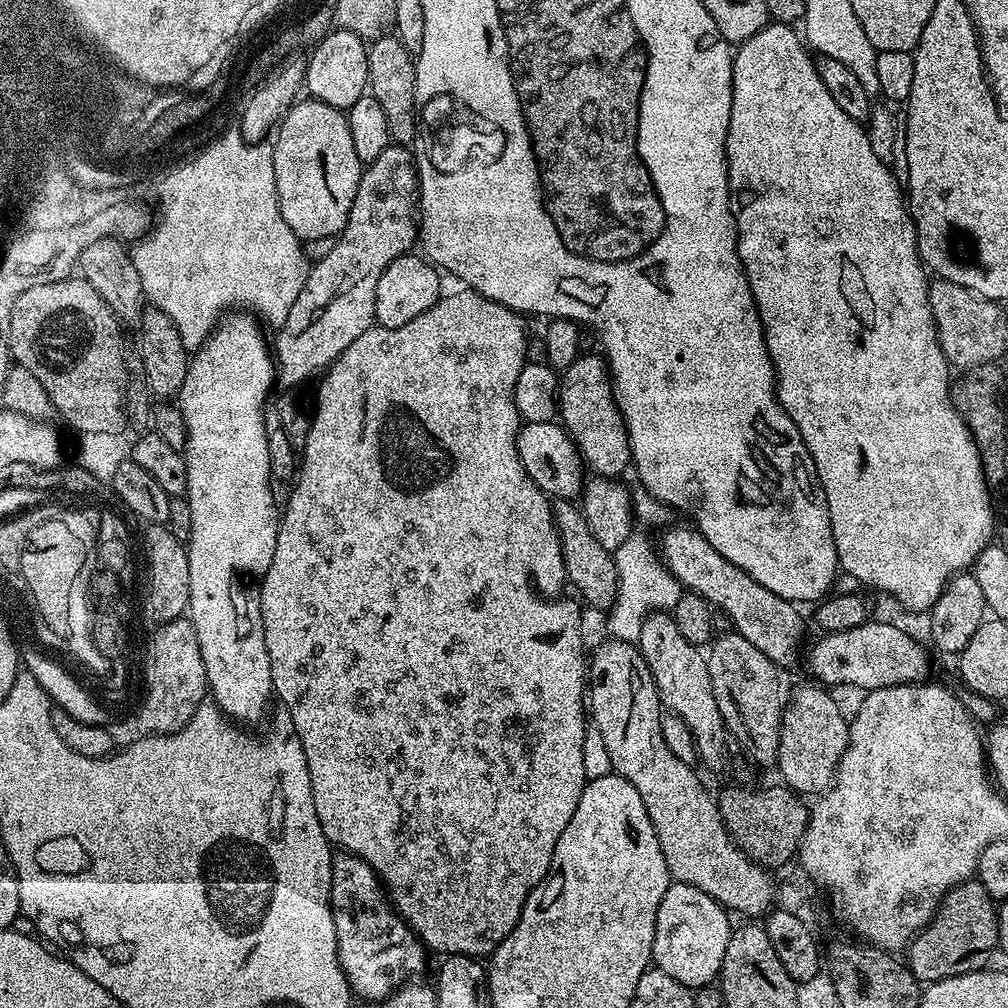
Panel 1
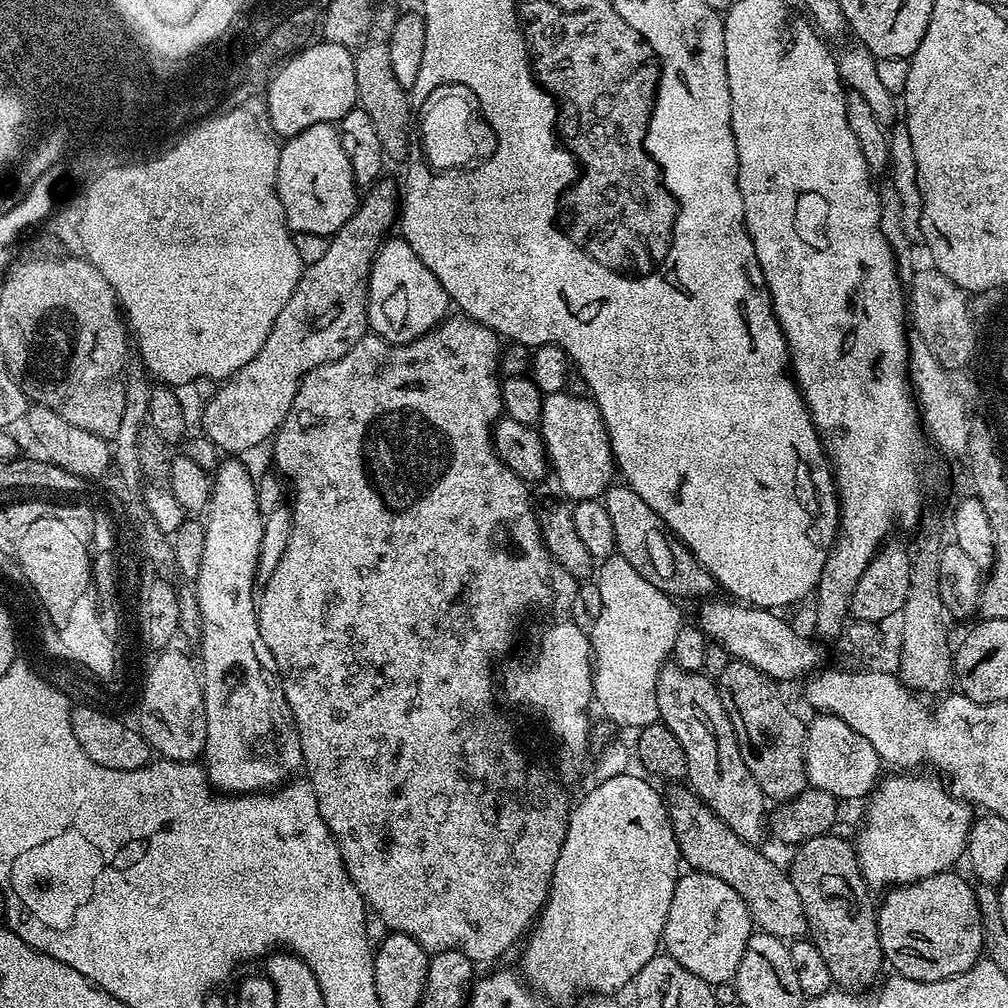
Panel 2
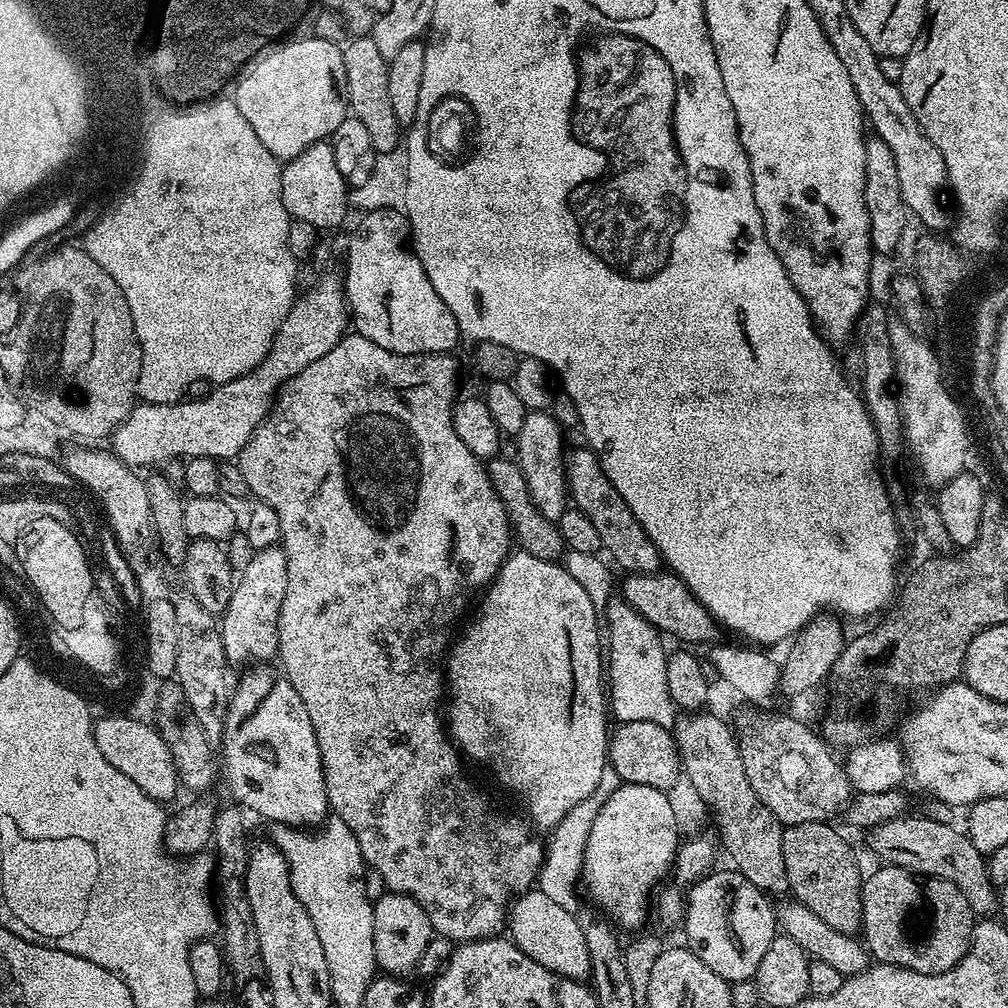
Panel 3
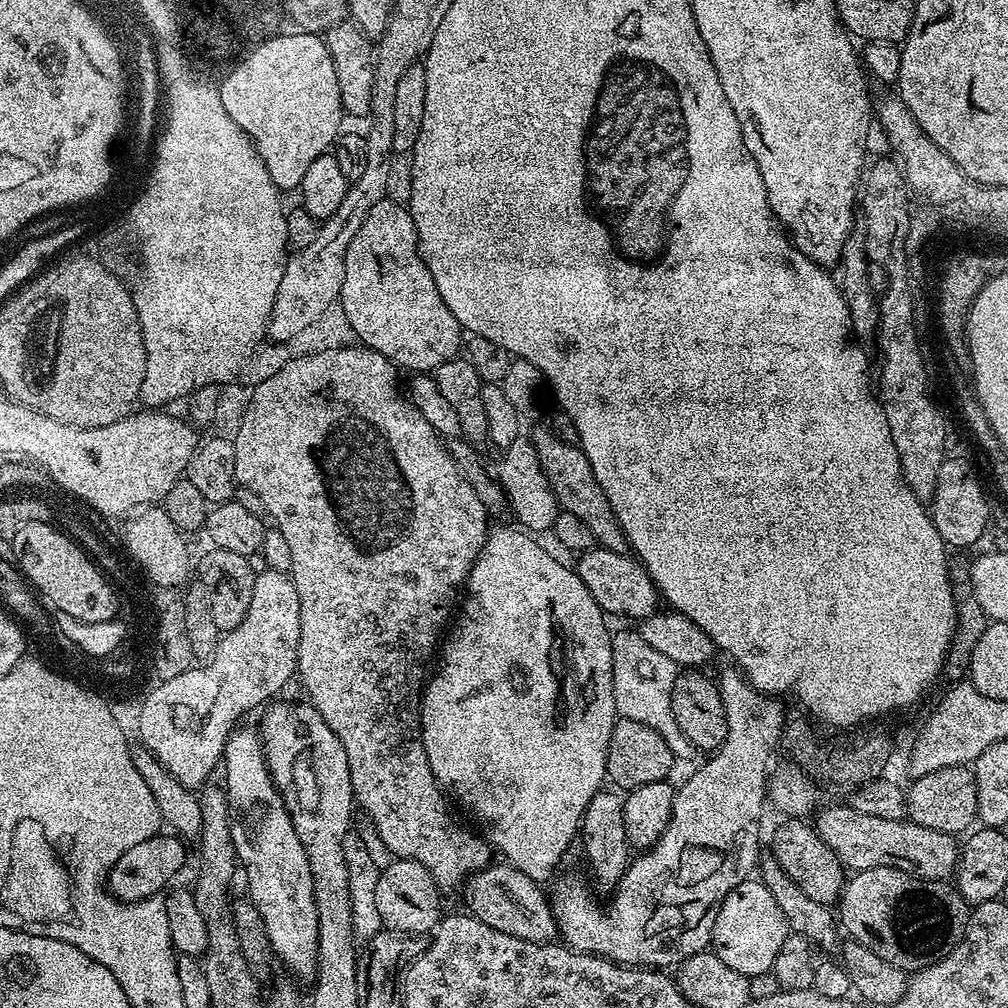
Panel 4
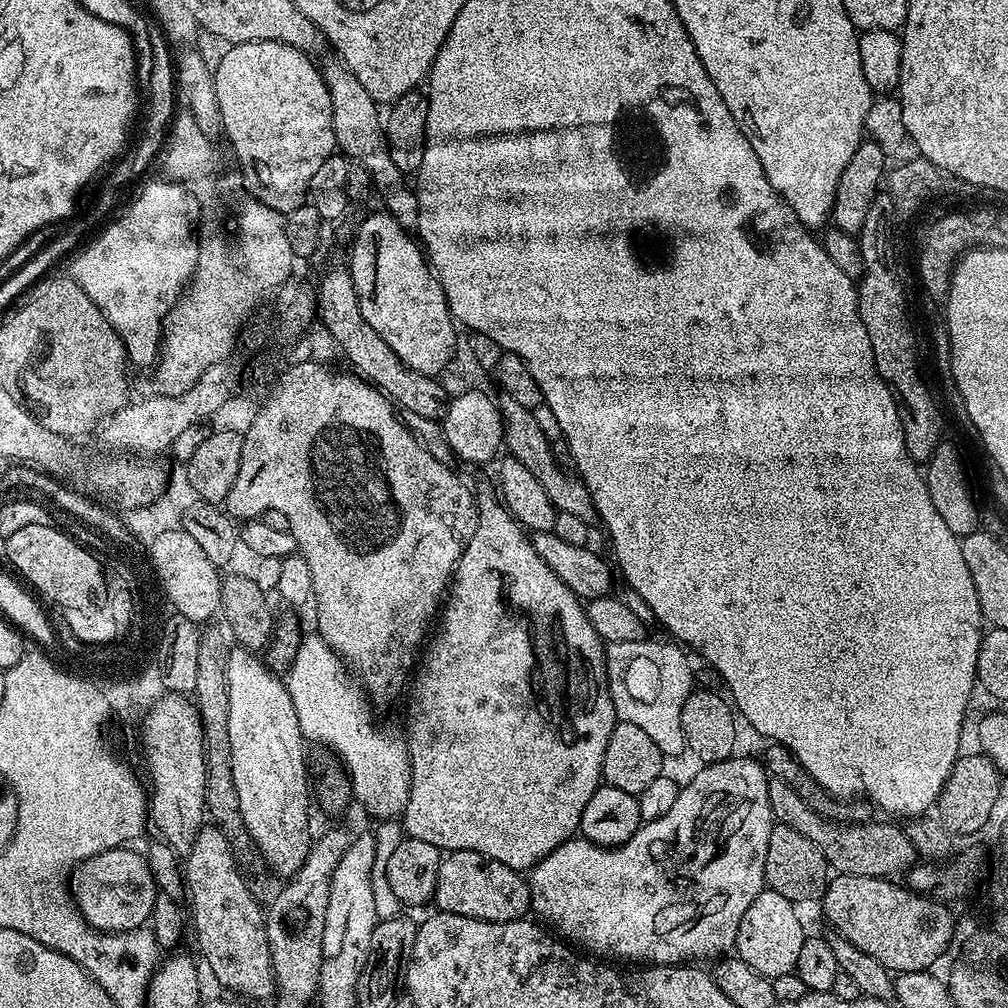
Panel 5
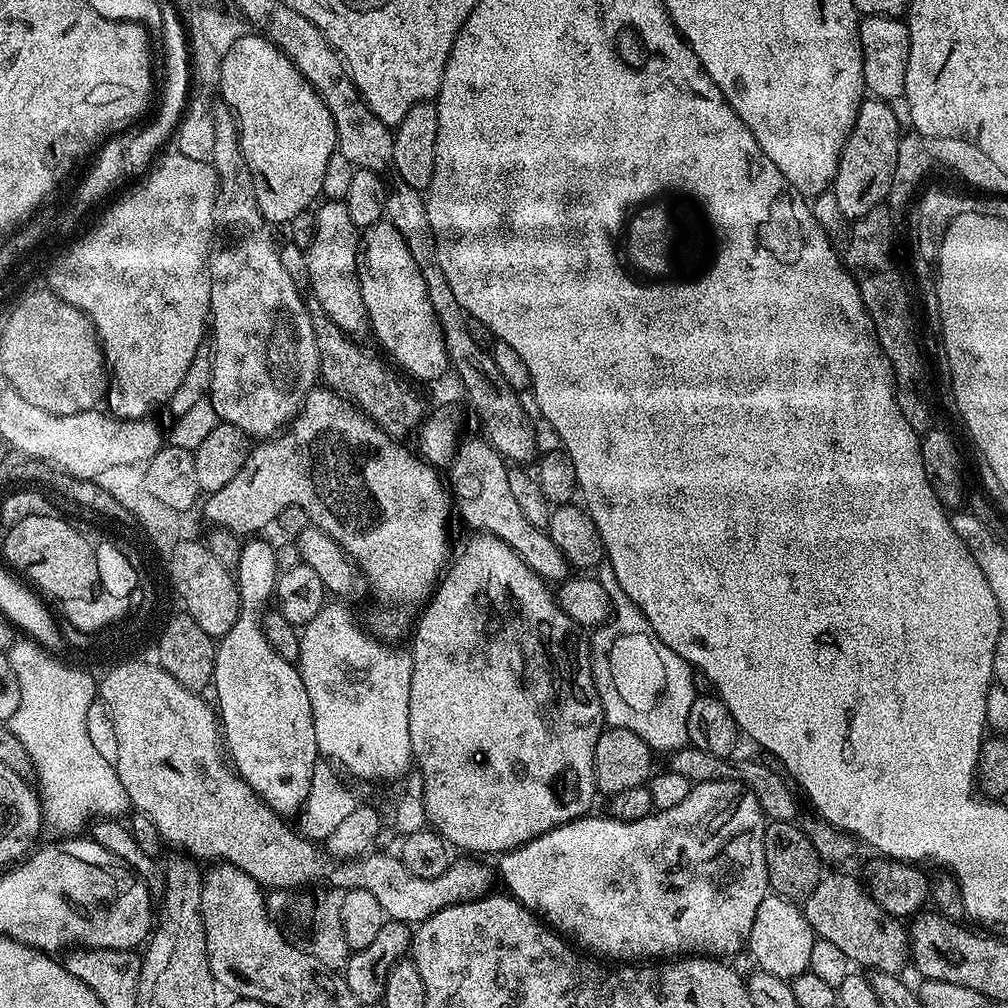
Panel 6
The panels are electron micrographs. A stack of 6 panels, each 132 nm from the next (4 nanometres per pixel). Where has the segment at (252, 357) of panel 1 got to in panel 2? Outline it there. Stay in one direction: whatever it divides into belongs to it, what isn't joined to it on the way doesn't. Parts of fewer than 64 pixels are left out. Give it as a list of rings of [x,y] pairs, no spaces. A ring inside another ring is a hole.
[[[225,459],[215,469],[212,476],[212,496],[206,509],[207,516],[208,520],[203,521],[206,543],[202,549],[202,570],[198,570],[194,581],[201,618],[198,662],[202,667],[206,714],[206,746],[202,753],[202,764],[206,769],[209,785],[217,793],[264,794],[289,783],[303,769],[304,759],[294,714],[286,702],[284,691],[278,687],[276,663],[266,642],[262,642],[256,617],[256,563],[262,541],[264,516],[256,501],[256,491],[250,474],[239,459]]]

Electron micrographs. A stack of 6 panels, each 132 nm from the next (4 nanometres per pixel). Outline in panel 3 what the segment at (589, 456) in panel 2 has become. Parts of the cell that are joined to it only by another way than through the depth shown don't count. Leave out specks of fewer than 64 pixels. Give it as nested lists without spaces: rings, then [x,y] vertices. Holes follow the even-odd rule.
[[[548,410],[528,411],[526,422],[522,422],[522,430],[518,430],[514,437],[514,443],[516,443],[514,459],[526,478],[526,486],[530,492],[533,506],[546,518],[559,522],[564,509],[569,507],[570,497],[566,475],[564,432],[560,429],[559,422],[551,416],[552,414]]]

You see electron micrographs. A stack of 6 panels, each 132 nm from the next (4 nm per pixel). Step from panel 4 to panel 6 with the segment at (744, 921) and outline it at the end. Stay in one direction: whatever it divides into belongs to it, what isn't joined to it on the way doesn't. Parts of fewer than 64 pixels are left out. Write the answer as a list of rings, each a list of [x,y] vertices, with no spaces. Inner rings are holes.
[[[769,894],[765,896],[758,914],[754,914],[754,926],[750,926],[750,938],[746,948],[757,960],[759,971],[769,972],[791,982],[796,976],[808,971],[810,950],[814,950],[817,935],[806,922],[801,905],[785,898]]]

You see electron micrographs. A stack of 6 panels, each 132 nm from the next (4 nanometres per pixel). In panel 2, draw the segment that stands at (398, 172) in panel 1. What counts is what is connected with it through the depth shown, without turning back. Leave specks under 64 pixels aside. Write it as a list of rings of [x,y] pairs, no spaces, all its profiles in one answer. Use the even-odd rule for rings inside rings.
[[[388,178],[381,179],[379,182],[371,185],[367,189],[368,192],[363,193],[362,199],[359,201],[358,207],[352,214],[352,219],[348,220],[337,232],[332,233],[328,245],[326,246],[326,255],[318,262],[307,265],[304,272],[300,276],[298,286],[294,290],[294,294],[290,294],[290,302],[286,302],[286,306],[282,306],[282,314],[278,314],[278,318],[274,318],[274,326],[270,330],[270,334],[266,334],[266,342],[262,342],[262,350],[258,350],[258,354],[254,354],[254,358],[250,362],[246,362],[246,366],[242,366],[235,372],[233,376],[229,376],[227,380],[219,385],[220,388],[208,401],[204,404],[204,413],[200,416],[200,424],[203,435],[210,438],[210,442],[214,442],[216,447],[224,454],[243,454],[246,450],[250,450],[250,446],[258,446],[259,444],[268,444],[275,437],[277,430],[282,426],[282,422],[286,418],[286,414],[290,410],[290,406],[294,402],[294,394],[298,390],[301,380],[304,379],[306,373],[314,370],[323,364],[334,362],[338,358],[342,358],[342,354],[346,354],[354,347],[361,338],[369,331],[368,327],[368,279],[370,278],[370,270],[372,269],[372,260],[376,257],[376,251],[380,249],[380,245],[384,243],[388,232],[393,231],[394,225],[398,220],[398,188],[388,181]]]

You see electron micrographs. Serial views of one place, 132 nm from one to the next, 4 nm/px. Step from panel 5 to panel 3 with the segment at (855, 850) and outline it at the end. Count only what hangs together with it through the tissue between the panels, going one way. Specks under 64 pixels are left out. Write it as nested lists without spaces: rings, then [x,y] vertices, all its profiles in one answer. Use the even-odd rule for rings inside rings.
[[[905,814],[897,816],[894,820],[887,820],[871,829],[872,852],[885,865],[894,868],[906,868],[910,872],[915,872],[921,878],[931,878],[933,880],[945,880],[954,882],[962,894],[966,894],[966,902],[970,902],[973,913],[980,918],[988,918],[997,911],[998,908],[998,888],[993,884],[988,873],[988,862],[985,853],[974,850],[974,842],[970,842],[967,833],[960,829],[951,828],[948,824],[943,824],[940,820],[931,820],[928,816],[911,816]]]

